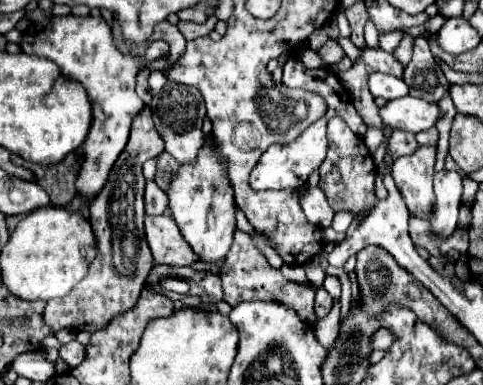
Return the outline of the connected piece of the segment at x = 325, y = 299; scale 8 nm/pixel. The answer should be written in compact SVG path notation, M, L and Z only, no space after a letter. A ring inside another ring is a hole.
M320 287L318 291L316 291L316 307L314 307L314 313L322 319L322 317L326 317L328 313L330 313L330 309L332 309L332 297L328 295L328 291L324 289L324 287Z

